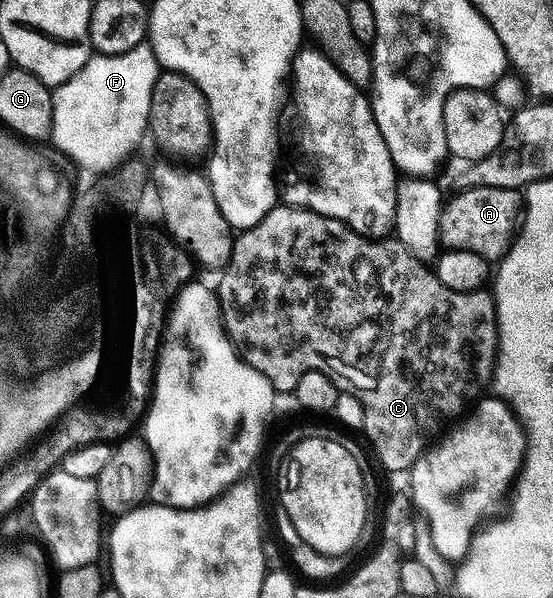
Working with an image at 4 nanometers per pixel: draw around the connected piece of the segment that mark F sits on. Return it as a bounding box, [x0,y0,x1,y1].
[50,43,159,175]

